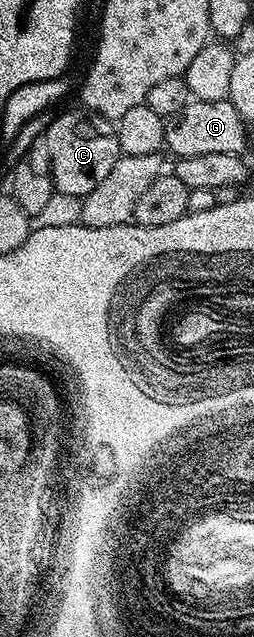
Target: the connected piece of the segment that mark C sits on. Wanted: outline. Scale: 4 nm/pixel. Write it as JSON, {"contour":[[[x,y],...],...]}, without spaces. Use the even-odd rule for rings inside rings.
{"contour":[[[76,109],[57,115],[45,131],[45,151],[49,154],[47,171],[57,191],[83,197],[111,173],[115,161],[122,156],[114,120],[104,119],[99,113]]]}

